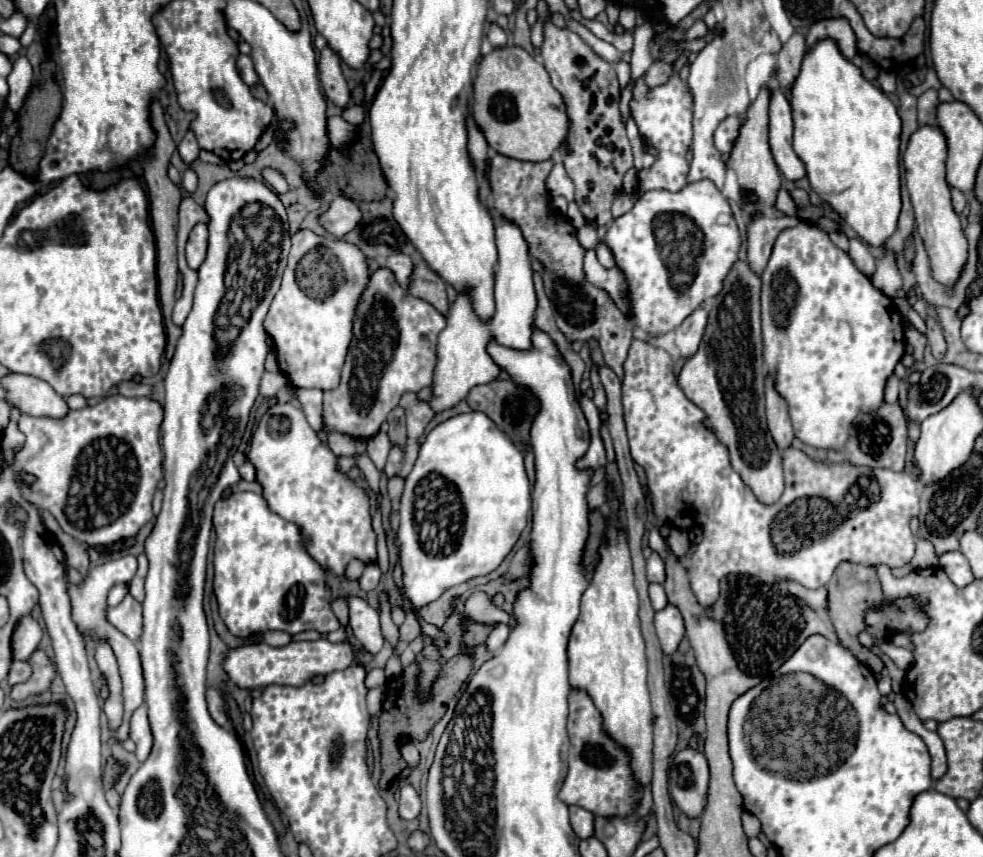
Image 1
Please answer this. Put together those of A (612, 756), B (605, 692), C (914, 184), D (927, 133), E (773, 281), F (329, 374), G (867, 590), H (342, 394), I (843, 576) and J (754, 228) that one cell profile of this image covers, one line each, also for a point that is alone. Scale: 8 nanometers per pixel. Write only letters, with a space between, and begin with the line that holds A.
A
B
C D
E
F
G I
H
J

